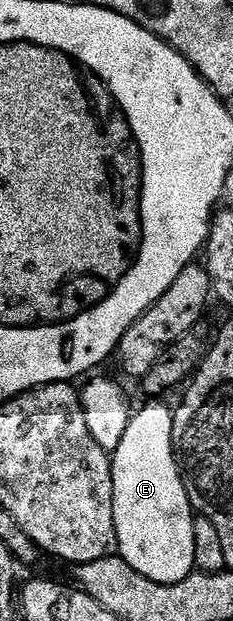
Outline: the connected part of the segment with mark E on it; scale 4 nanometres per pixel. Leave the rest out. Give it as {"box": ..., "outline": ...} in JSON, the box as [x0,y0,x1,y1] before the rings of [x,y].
{"box":[111,403,196,585],"outline":[[[147,403],[143,410],[132,416],[121,443],[113,450],[111,474],[113,475],[113,515],[119,540],[118,556],[133,567],[145,579],[153,579],[158,585],[172,585],[185,579],[195,569],[195,548],[193,547],[193,523],[196,514],[193,512],[187,492],[179,458],[173,447],[172,406],[163,403]]]}

